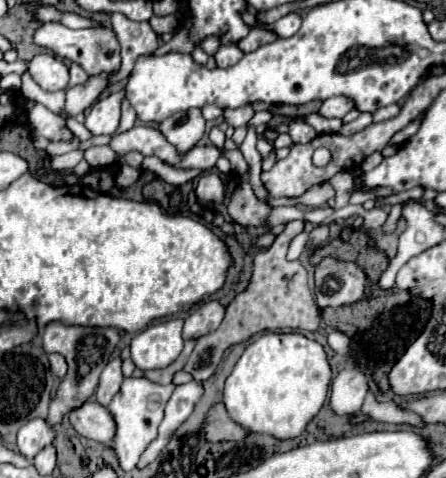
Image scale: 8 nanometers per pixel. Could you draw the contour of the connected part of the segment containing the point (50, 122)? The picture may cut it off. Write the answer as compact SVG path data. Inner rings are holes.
M33 103L31 111L29 111L29 125L33 129L33 135L45 137L45 139L53 139L53 141L69 141L73 137L73 133L65 127L65 119L57 117L55 113L51 113L45 105L41 103Z

